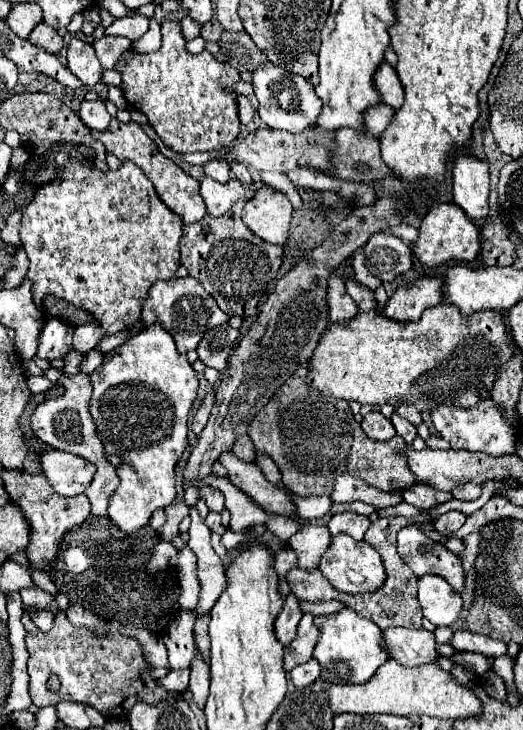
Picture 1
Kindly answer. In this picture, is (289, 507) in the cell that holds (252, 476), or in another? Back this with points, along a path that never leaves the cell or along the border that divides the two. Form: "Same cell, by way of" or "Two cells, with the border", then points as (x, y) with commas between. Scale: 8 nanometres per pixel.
Same cell, by way of (256, 488)

